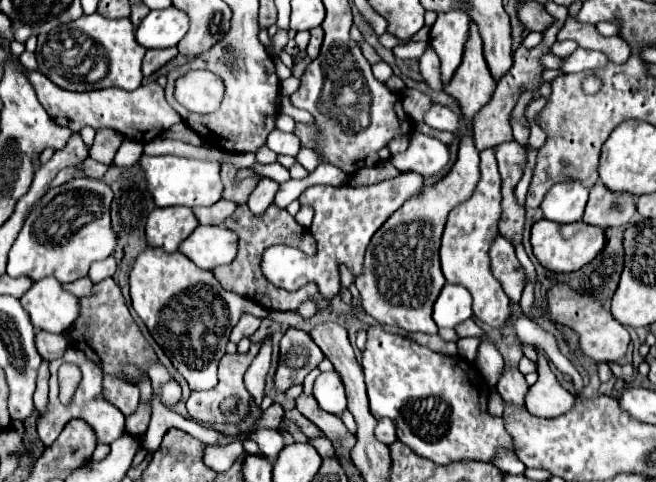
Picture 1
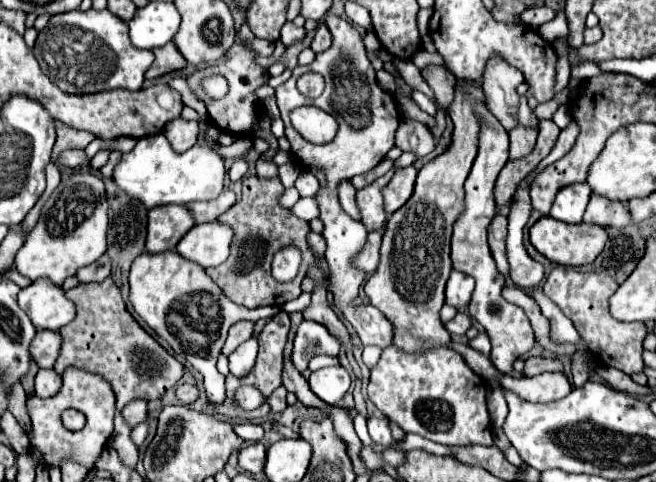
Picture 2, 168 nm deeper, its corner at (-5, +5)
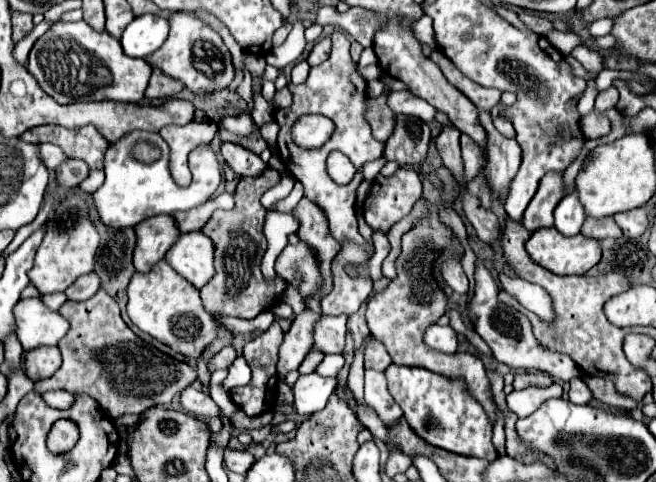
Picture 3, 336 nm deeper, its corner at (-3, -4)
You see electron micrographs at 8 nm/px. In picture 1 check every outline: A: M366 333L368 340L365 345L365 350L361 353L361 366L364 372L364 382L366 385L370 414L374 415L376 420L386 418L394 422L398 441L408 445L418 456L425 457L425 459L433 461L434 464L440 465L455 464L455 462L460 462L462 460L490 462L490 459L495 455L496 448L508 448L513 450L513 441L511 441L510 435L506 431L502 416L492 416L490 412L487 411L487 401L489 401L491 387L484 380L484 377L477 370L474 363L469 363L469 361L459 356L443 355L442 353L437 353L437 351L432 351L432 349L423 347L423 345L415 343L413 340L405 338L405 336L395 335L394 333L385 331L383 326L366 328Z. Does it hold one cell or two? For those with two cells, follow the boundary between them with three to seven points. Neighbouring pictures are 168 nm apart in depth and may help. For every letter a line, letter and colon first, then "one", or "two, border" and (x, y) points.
A: one

